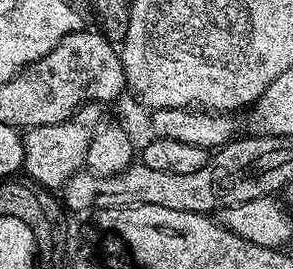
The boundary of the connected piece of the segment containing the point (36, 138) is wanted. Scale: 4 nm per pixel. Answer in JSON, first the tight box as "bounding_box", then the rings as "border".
{"bounding_box":[22,103,104,188],"border":[[[86,103],[70,119],[60,121],[56,125],[40,125],[39,127],[29,128],[22,135],[22,148],[24,149],[22,166],[25,174],[30,174],[35,179],[33,182],[39,188],[65,188],[66,182],[76,172],[86,167],[88,145],[92,141],[94,132],[98,130],[103,122],[102,111],[104,111],[103,104]]]}

